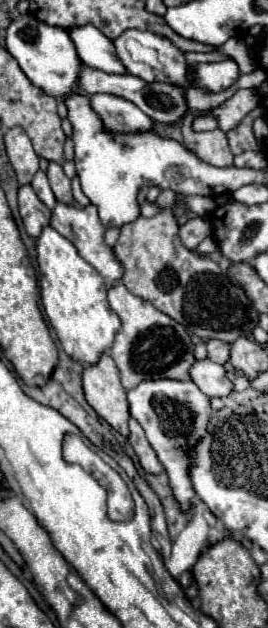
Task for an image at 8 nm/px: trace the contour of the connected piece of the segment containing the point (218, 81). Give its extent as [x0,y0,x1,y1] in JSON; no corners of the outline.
[187,59,241,93]

